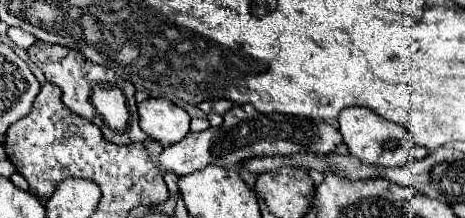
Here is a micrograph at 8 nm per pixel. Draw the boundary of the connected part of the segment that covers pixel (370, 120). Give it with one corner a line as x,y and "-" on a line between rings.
346,107
338,117
338,131
350,151
350,155
358,157
364,163
380,165
380,167
398,167
410,161
410,149
414,143
410,141
410,135
406,129
398,123
392,123
380,115
376,115
372,109
366,107

